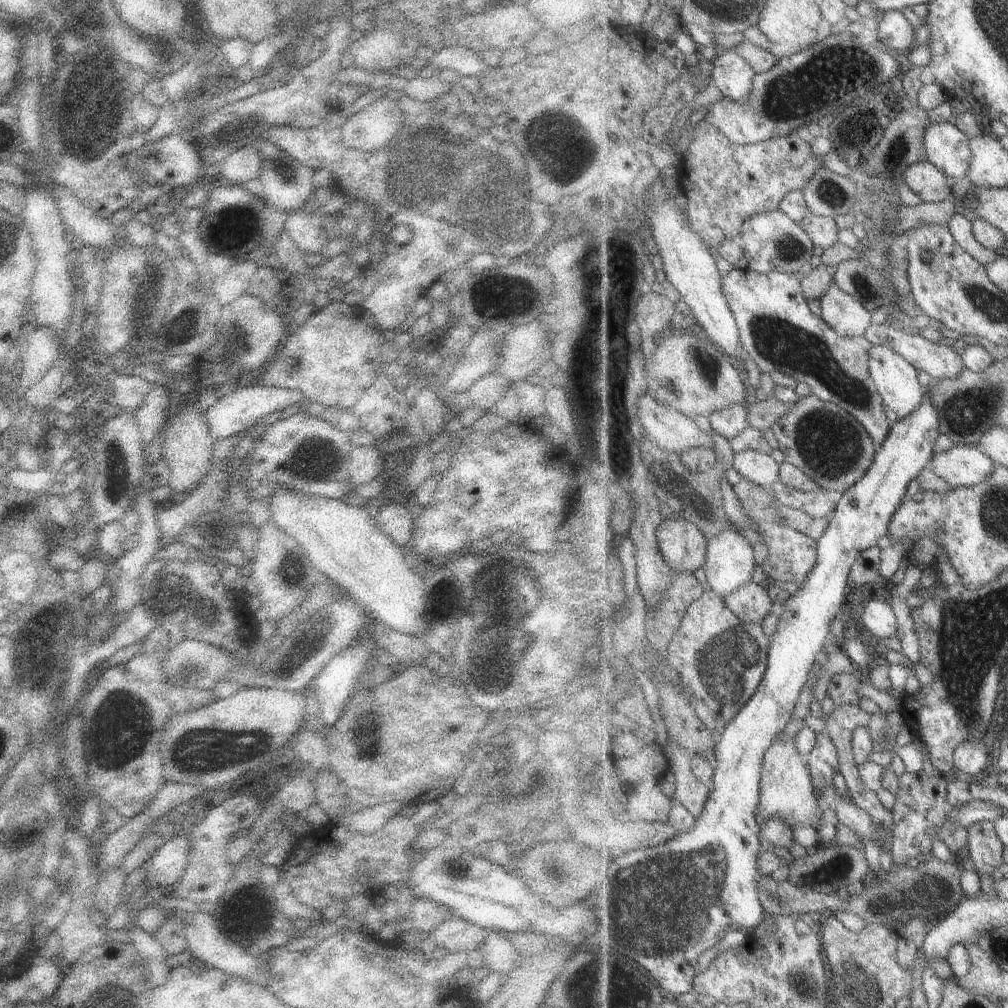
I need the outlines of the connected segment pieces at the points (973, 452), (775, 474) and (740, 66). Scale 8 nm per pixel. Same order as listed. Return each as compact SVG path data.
M957 445L948 452L936 454L930 468L957 489L983 483L997 466L998 462L982 446Z
M754 449L735 453L734 468L744 478L770 490L775 482L781 480L781 464L774 455Z
M726 50L716 57L715 66L713 82L725 96L738 101L752 94L757 72L736 50Z

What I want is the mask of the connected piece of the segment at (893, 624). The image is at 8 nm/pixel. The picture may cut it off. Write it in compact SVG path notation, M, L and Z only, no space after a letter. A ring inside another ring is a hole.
M878 594L868 601L863 612L863 622L876 638L888 638L898 634L898 616L888 597Z

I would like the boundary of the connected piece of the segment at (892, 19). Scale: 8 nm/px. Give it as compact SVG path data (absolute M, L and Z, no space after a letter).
M892 9L878 18L880 40L895 53L906 51L916 44L916 28L906 18L904 10Z

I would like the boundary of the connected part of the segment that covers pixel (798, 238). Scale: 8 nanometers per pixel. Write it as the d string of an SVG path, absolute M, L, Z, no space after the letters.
M780 209L751 216L742 229L740 238L745 248L744 265L763 273L780 271L797 273L809 269L814 258L815 242L801 223L790 218Z

